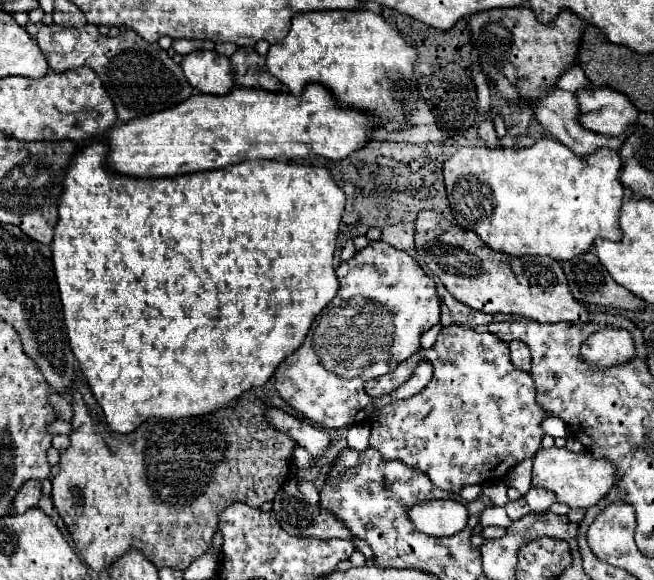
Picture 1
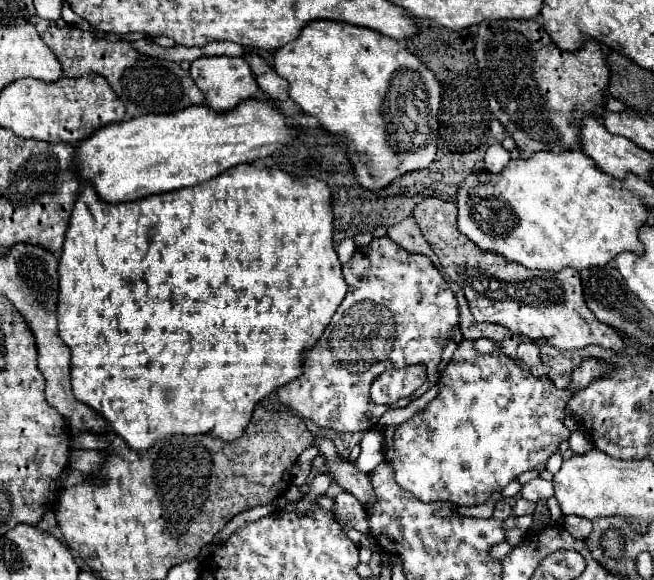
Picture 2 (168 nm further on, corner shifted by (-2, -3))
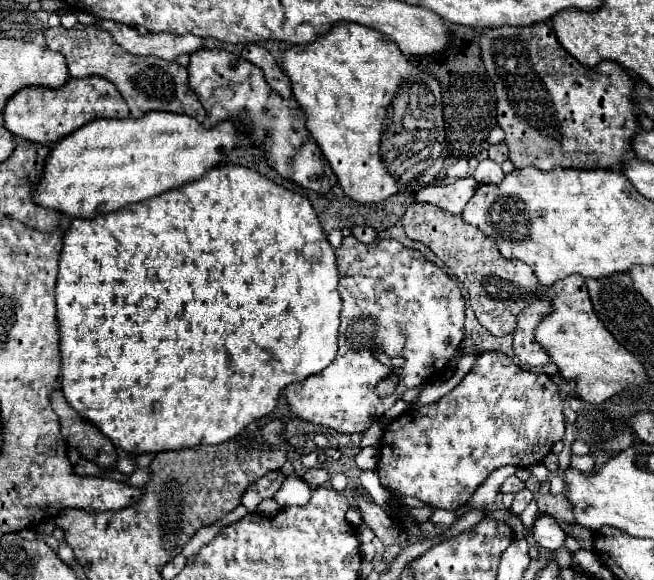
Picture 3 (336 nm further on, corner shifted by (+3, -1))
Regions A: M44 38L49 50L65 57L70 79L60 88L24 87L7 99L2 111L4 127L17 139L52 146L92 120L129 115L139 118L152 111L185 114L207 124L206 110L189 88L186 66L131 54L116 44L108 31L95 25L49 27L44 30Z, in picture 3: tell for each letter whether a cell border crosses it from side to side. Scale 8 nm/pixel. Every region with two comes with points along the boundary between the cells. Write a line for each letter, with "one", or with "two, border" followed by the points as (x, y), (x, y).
A: two, border (70, 77), (101, 75), (108, 79), (123, 98), (130, 114)

